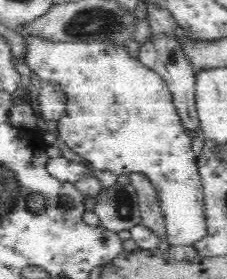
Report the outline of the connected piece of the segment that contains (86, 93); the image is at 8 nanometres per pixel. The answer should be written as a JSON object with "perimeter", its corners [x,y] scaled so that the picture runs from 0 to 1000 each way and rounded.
{"perimeter":[[[493,136],[401,151],[203,158],[203,147],[115,147],[106,204],[128,247],[194,294],[256,301],[291,341],[286,409],[251,434],[264,505],[383,577],[423,613],[476,613],[502,634],[621,627],[692,685],[700,746],[736,814],[749,882],[828,882],[912,842],[907,735],[872,556],[846,534],[828,459],[767,376],[749,301],[678,244],[643,237],[533,154]]]}

